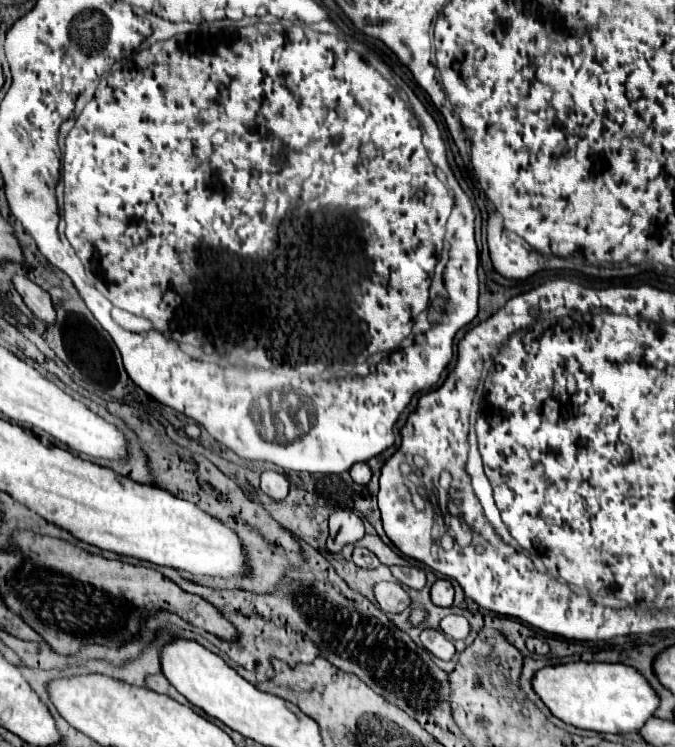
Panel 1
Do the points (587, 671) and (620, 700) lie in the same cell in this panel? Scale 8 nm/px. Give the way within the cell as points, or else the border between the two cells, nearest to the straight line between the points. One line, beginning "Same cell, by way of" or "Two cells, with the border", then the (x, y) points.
Same cell, by way of (602, 693), (613, 703)

